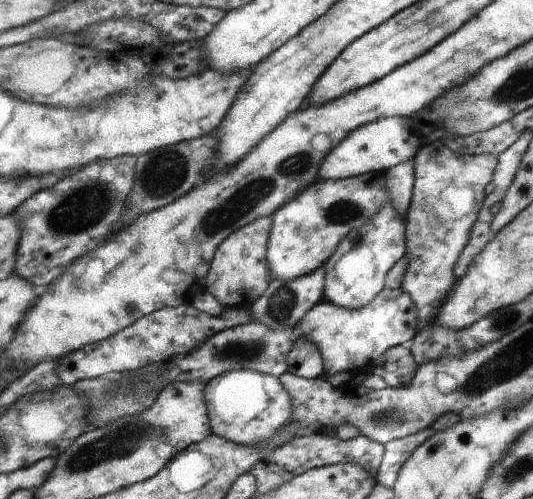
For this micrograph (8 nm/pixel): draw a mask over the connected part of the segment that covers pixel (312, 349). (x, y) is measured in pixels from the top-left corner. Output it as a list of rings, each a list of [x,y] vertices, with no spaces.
[[[296,335],[295,340],[289,342],[286,371],[301,378],[323,377],[324,362],[318,348],[303,336]]]

